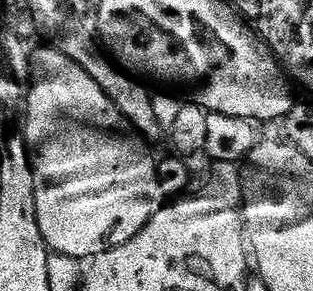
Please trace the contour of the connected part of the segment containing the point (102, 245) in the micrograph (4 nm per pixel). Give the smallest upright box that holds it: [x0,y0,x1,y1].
[22,49,154,260]

